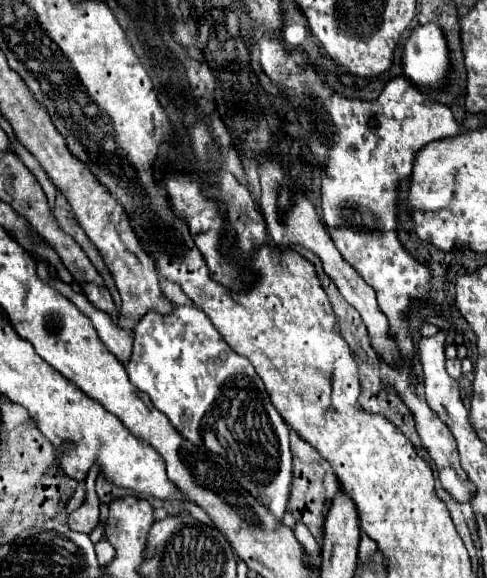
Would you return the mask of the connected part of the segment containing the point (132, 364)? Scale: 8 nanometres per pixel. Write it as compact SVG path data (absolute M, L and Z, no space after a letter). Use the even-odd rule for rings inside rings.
M176 306L172 314L162 316L148 312L134 328L134 348L126 364L130 382L150 396L154 408L164 412L172 426L192 444L202 448L216 464L232 470L240 486L264 504L282 524L286 512L288 488L292 478L292 454L288 444L288 426L272 406L264 382L256 374L248 358L236 354L212 326L208 316L192 306Z

